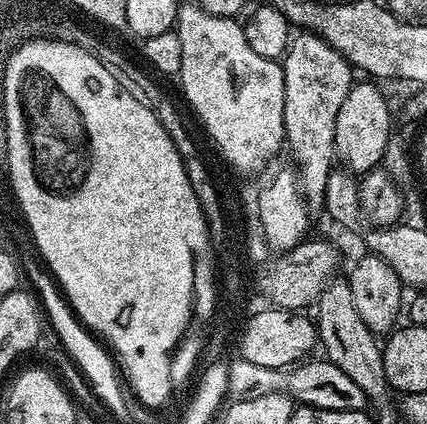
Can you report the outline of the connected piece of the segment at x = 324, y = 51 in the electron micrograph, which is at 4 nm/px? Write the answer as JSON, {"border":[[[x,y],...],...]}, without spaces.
{"border":[[[313,33],[295,34],[281,65],[284,73],[285,146],[288,151],[290,147],[290,155],[294,158],[298,189],[307,208],[314,213],[321,212],[325,208],[325,186],[332,170],[330,159],[332,163],[335,158],[336,116],[340,113],[340,105],[344,105],[344,97],[348,97],[356,82],[356,75],[344,56]]]}

